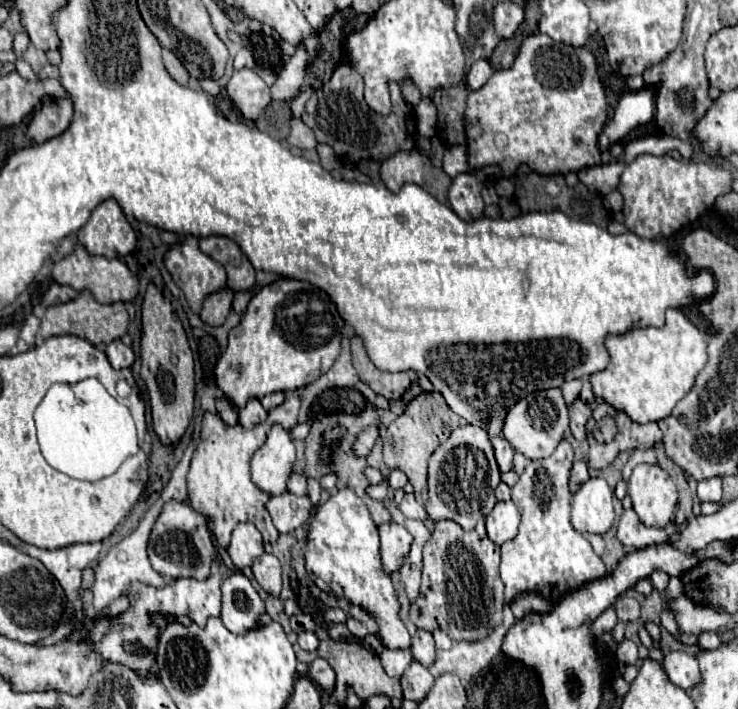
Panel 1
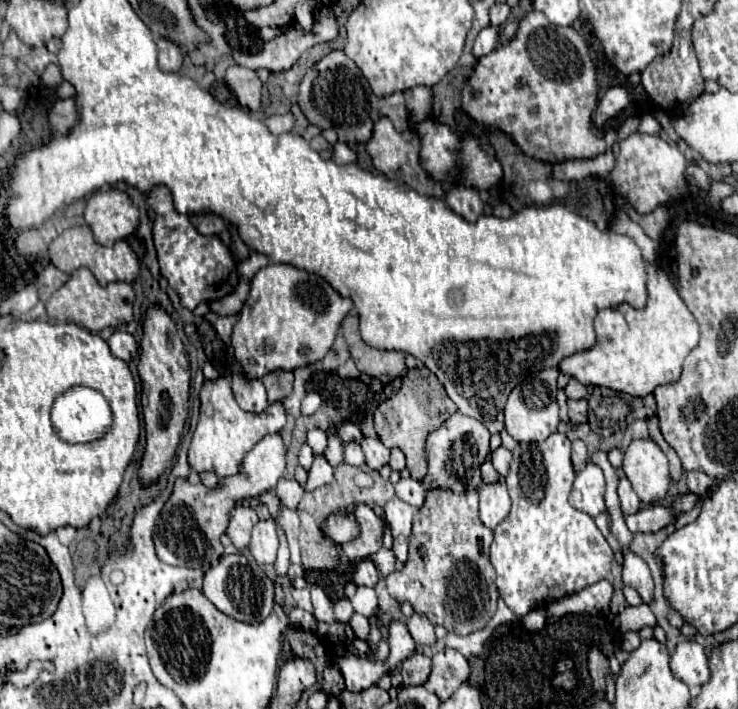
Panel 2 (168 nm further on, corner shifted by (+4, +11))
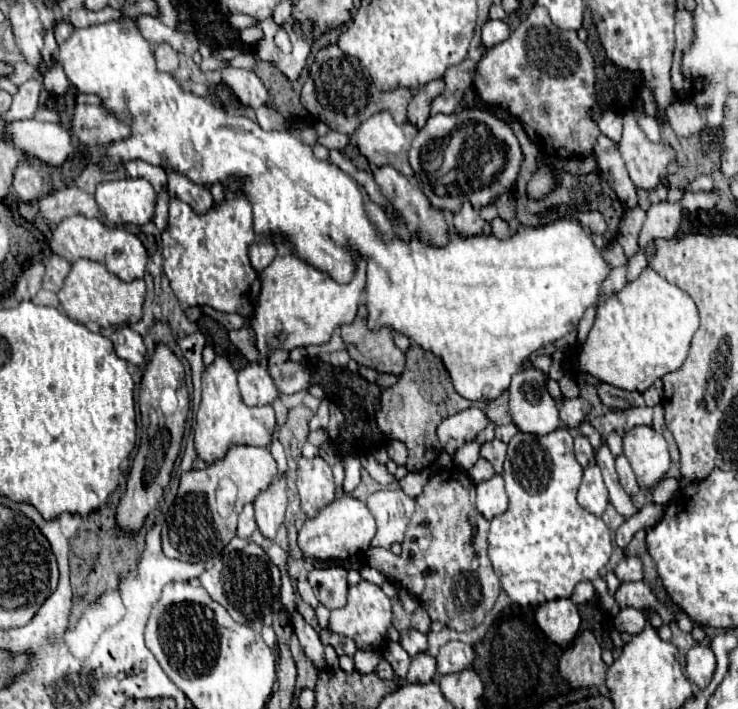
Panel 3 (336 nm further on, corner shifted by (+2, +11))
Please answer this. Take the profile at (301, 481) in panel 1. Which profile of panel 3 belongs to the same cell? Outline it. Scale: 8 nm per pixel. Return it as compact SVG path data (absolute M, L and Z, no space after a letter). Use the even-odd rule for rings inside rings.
M299 458L297 462L297 490L303 512L313 518L323 506L335 500L335 482L329 464L321 458Z

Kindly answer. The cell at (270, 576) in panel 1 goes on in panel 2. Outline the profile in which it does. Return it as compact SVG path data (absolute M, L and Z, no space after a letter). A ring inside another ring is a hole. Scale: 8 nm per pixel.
M267 520L267 522L257 522L253 528L253 536L251 536L251 556L257 560L259 566L273 566L275 558L277 558L277 548L279 548L279 540L277 540L277 530L275 530L275 522Z

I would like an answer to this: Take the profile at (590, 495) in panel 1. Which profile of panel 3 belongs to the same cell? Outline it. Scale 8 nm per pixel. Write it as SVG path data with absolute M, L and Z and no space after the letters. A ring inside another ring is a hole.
M595 464L585 468L577 500L587 512L591 512L595 516L601 516L605 512L605 508L609 504L609 494L607 494L605 482L603 482L601 470Z

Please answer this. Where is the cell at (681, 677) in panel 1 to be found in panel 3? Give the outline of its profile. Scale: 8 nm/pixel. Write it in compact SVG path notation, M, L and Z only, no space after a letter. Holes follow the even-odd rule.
M695 646L687 652L687 676L699 686L705 688L715 672L715 654L709 646Z

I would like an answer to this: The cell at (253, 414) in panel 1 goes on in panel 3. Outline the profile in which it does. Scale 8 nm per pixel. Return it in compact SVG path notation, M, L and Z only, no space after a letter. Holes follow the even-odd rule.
M259 364L239 370L239 390L247 406L265 406L279 396L269 372Z

